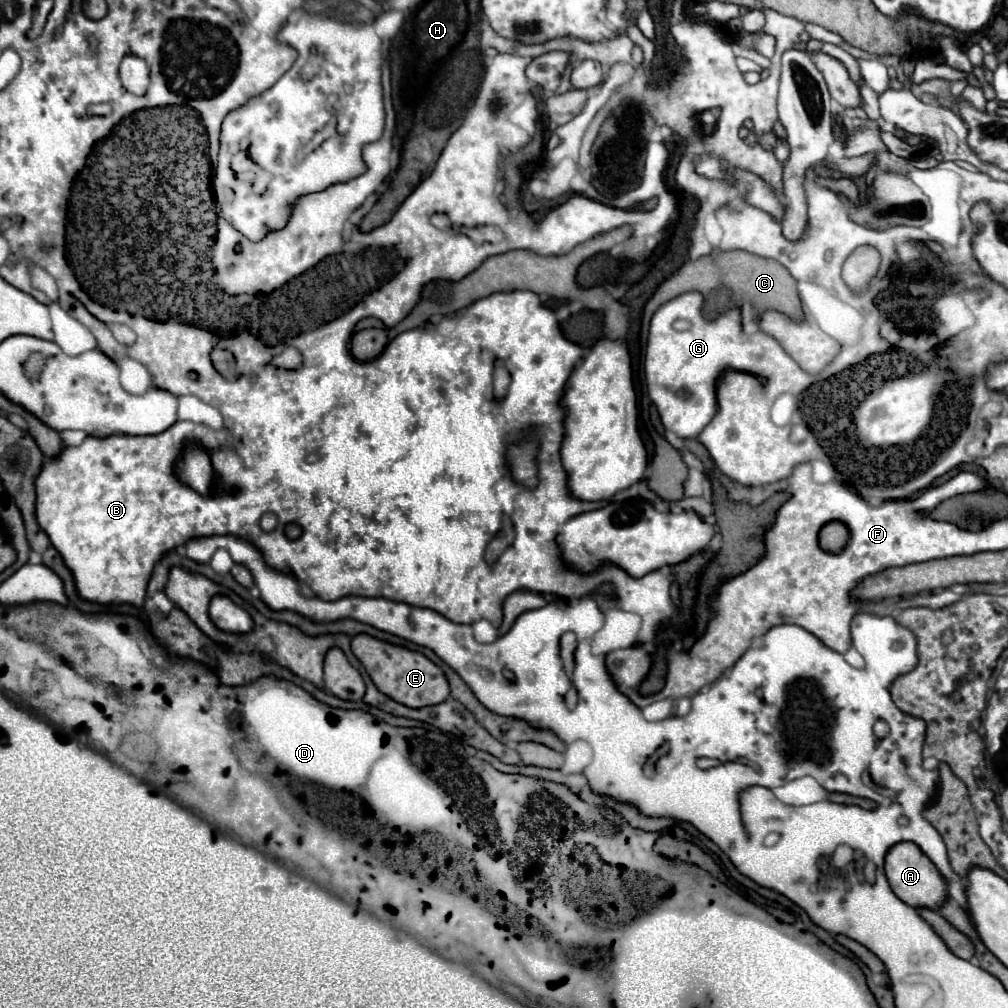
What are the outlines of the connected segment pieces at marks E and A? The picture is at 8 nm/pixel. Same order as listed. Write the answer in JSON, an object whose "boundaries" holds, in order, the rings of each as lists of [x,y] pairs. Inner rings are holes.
{"boundaries":[[[[358,634],[356,638],[352,638],[352,652],[362,662],[362,666],[370,674],[372,682],[376,684],[376,688],[382,694],[386,694],[388,698],[392,698],[404,706],[410,706],[410,708],[434,706],[434,704],[444,702],[450,694],[444,672],[420,652],[412,652],[402,646],[392,646],[388,642],[376,640],[368,634]]],[[[900,842],[890,848],[886,854],[886,876],[892,892],[908,906],[920,910],[920,906],[928,906],[930,910],[938,910],[948,900],[948,886],[938,868],[928,860],[928,856],[912,842]]]]}

